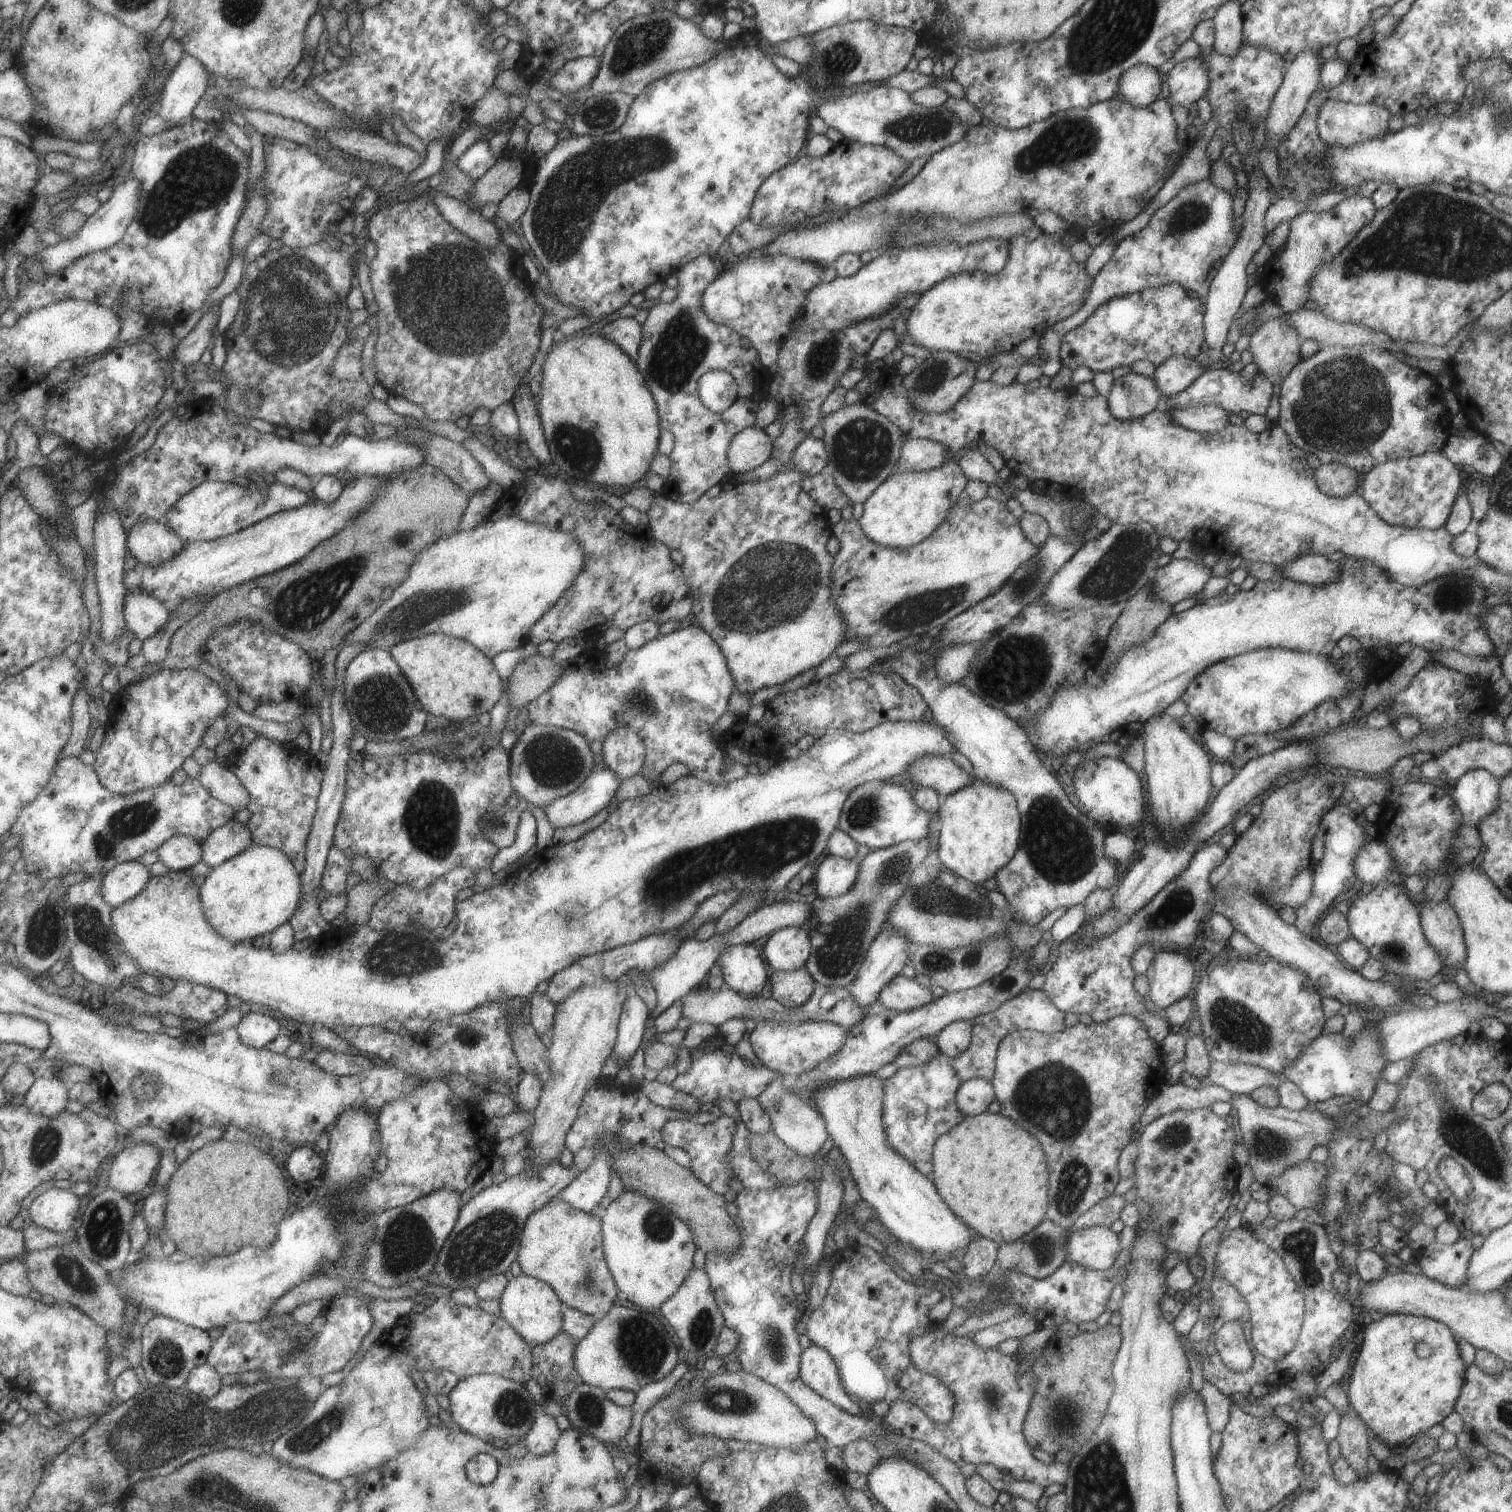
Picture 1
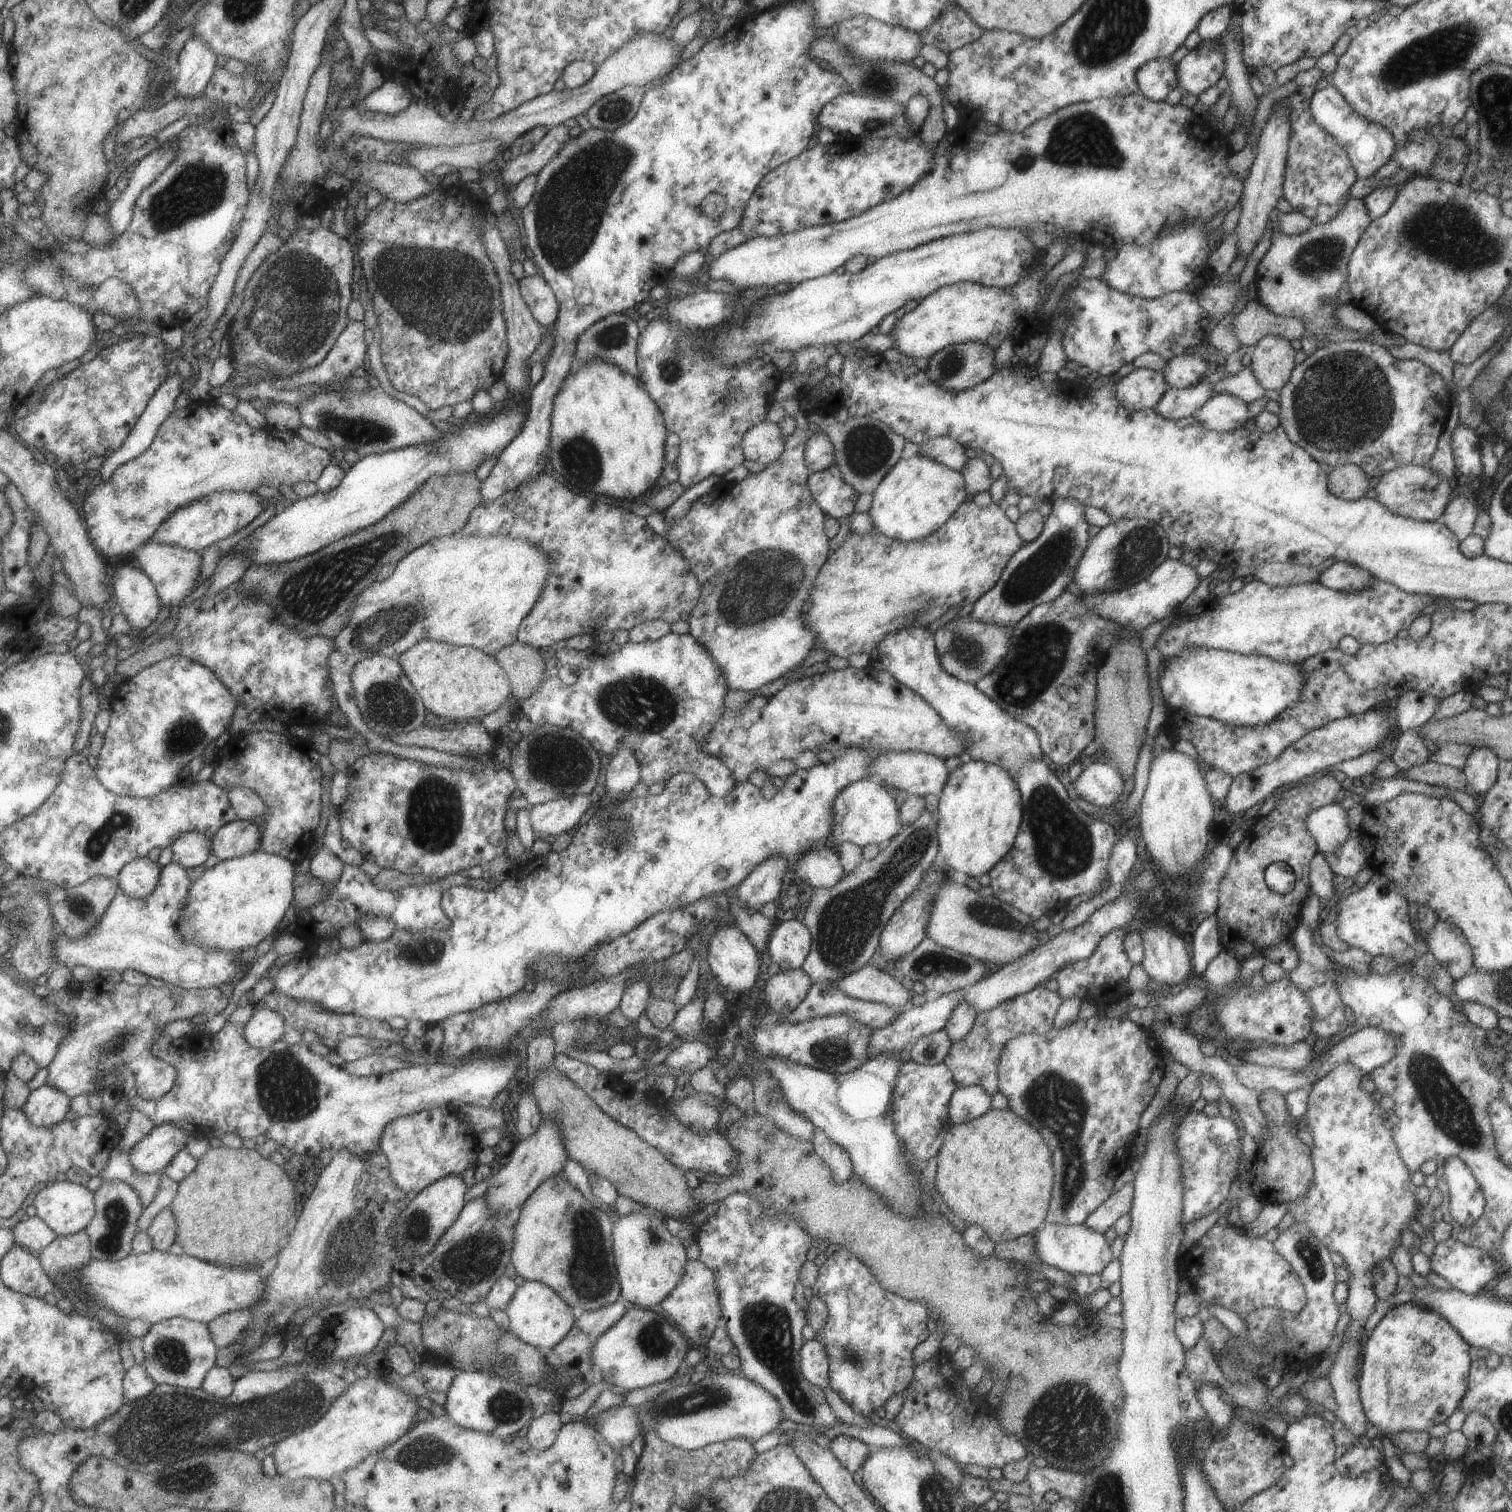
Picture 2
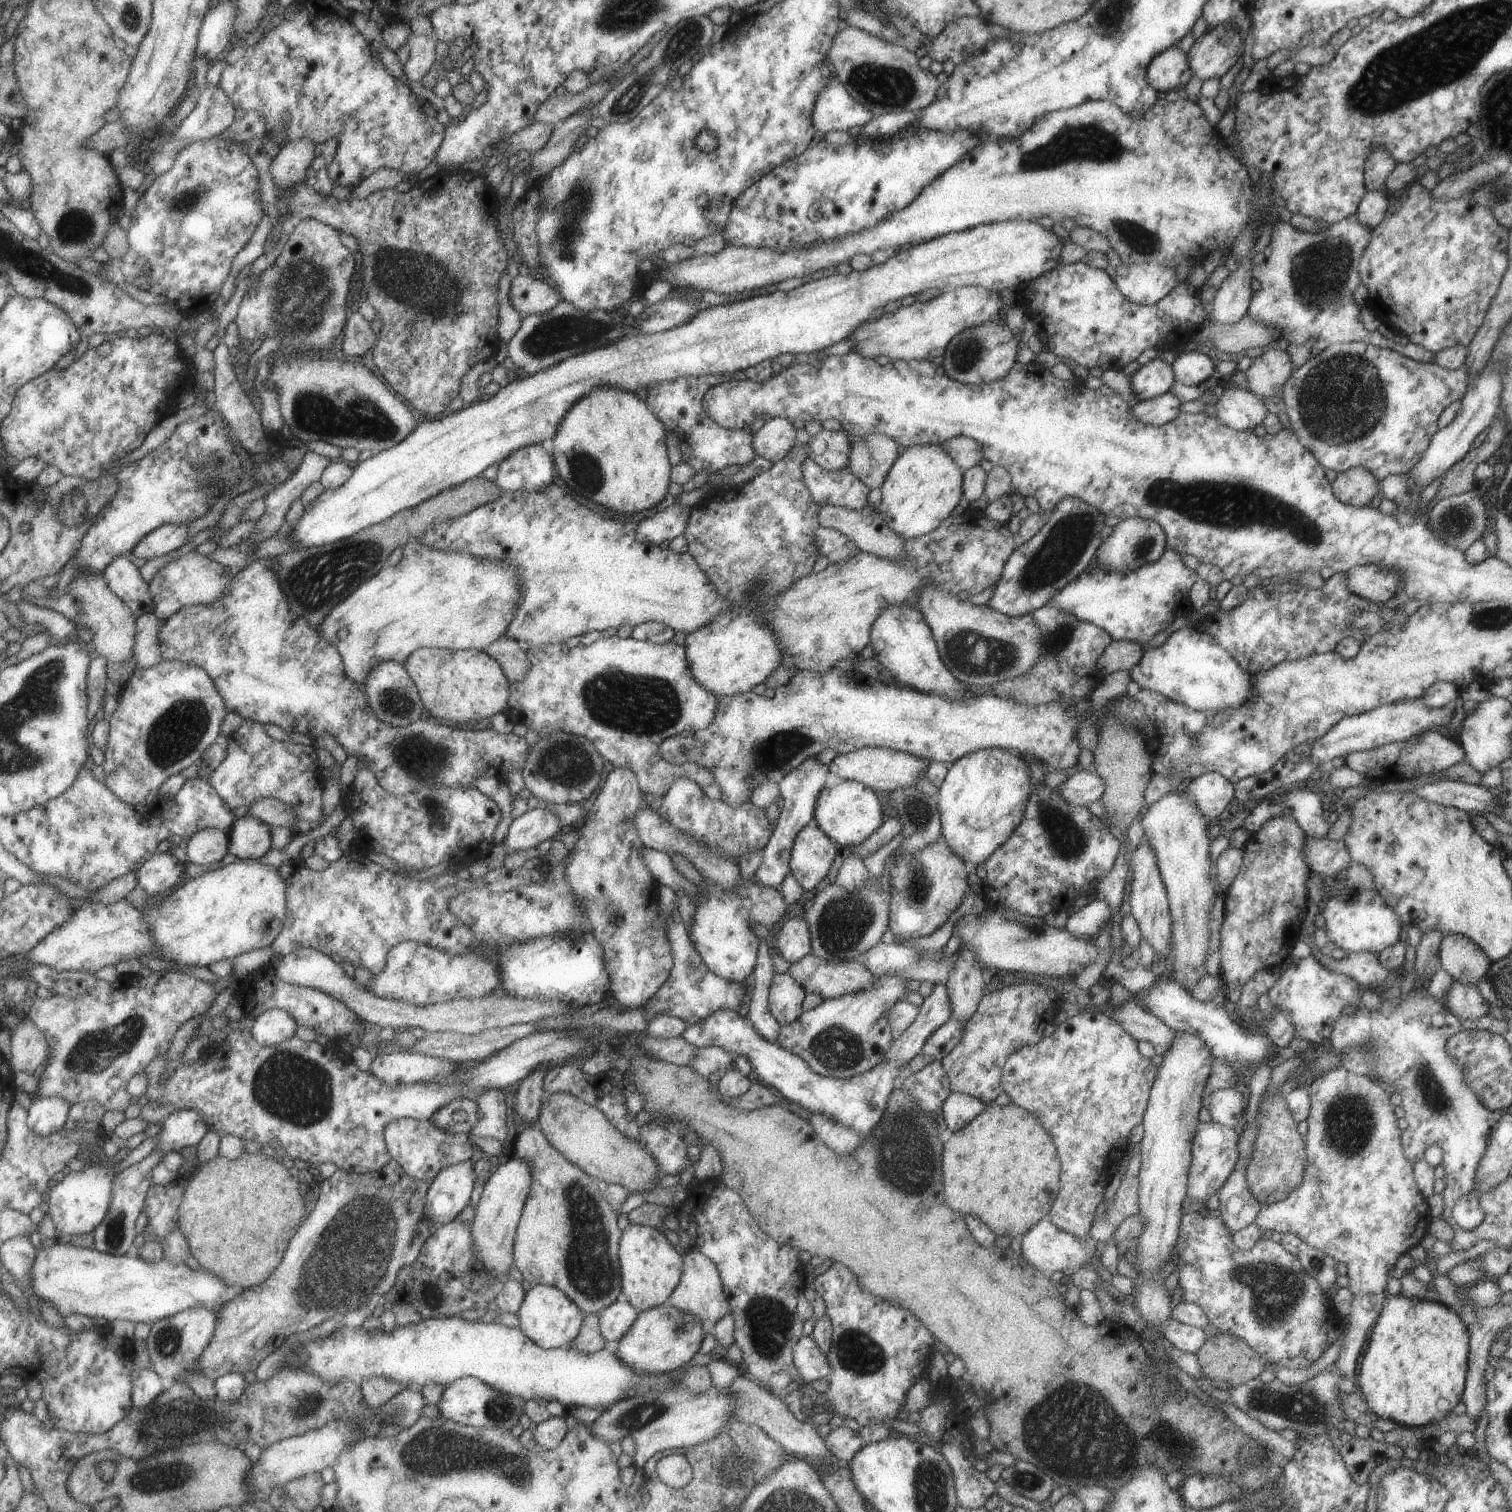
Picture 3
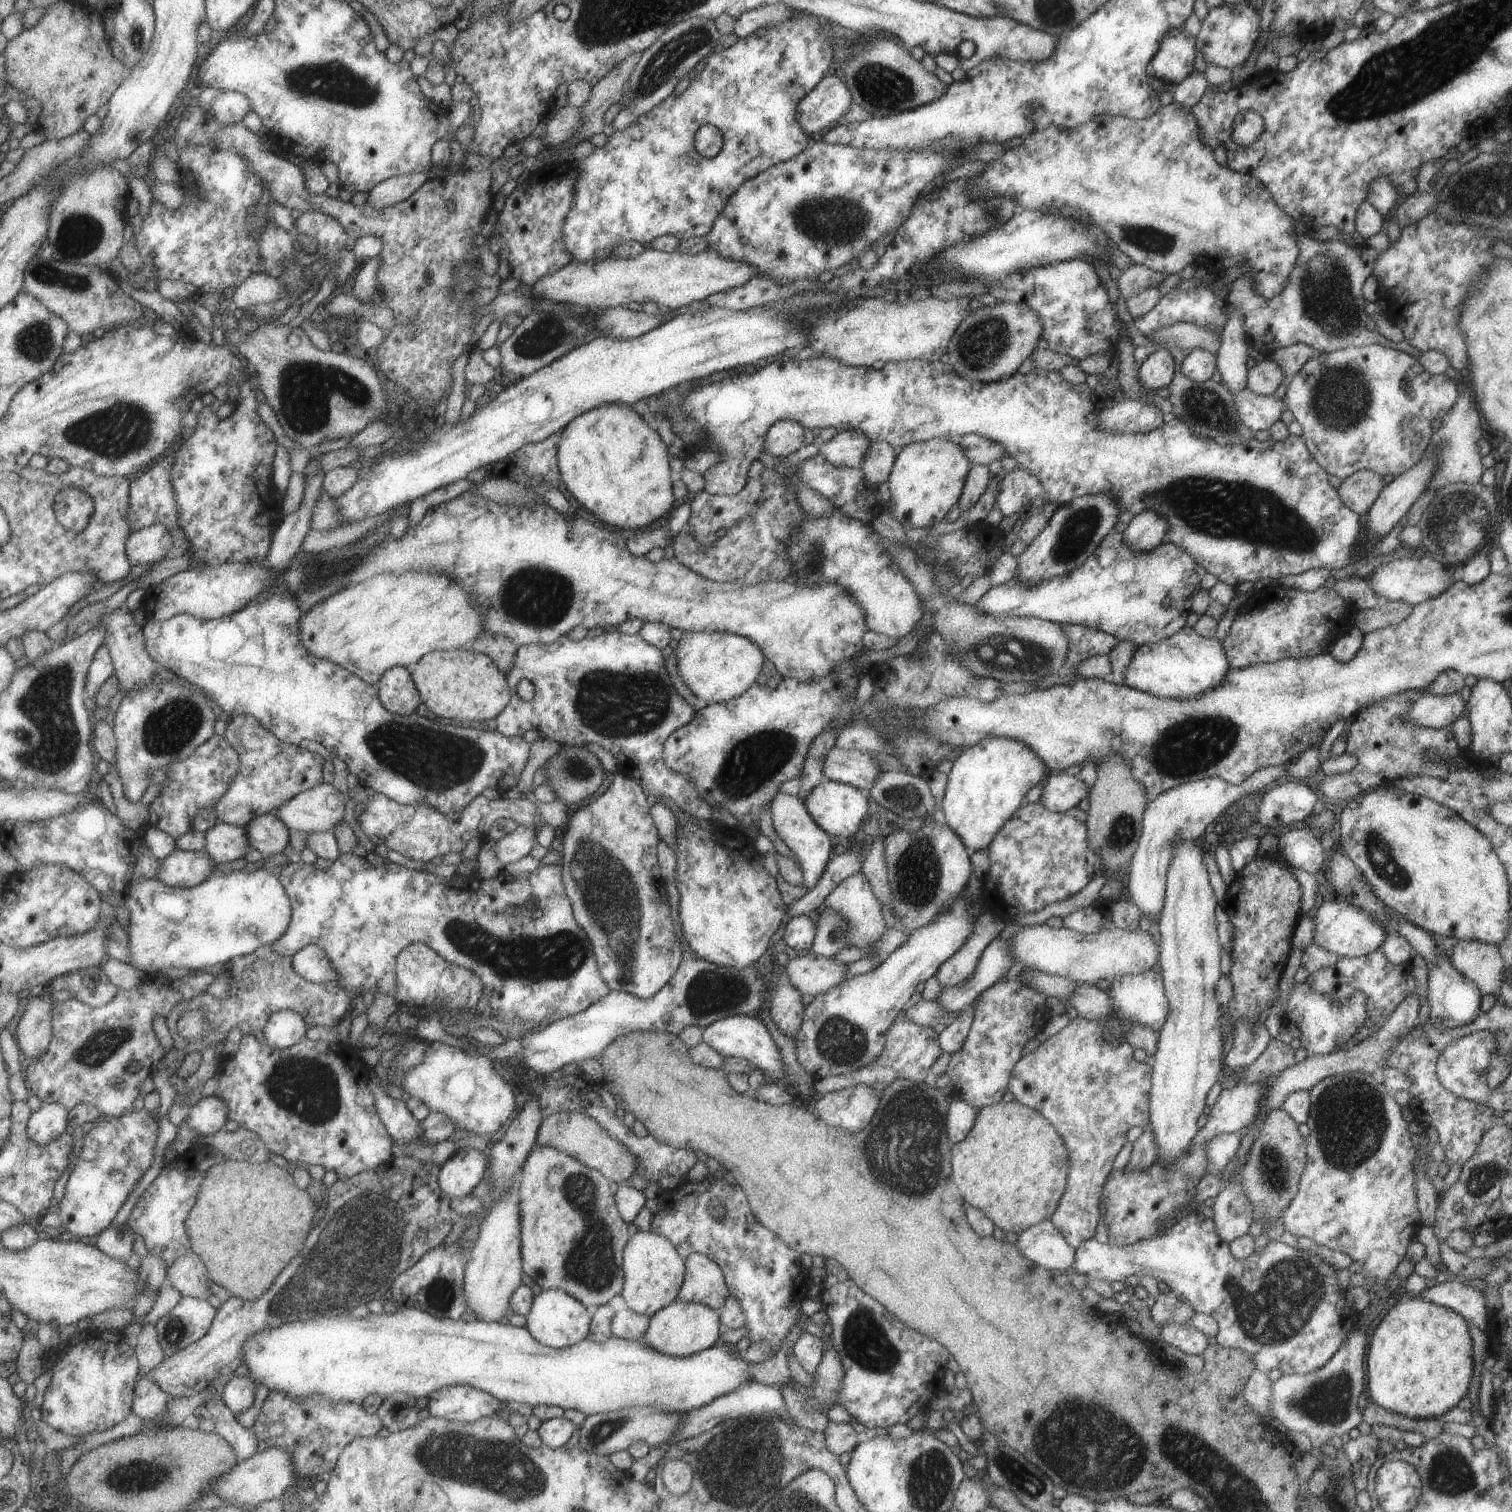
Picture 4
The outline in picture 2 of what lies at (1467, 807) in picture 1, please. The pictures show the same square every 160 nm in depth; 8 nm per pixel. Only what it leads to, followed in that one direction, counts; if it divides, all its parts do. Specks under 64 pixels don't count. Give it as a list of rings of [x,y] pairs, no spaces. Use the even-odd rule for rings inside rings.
[[[1486,746],[1473,747],[1462,768],[1469,790],[1483,794],[1496,781],[1498,756]]]

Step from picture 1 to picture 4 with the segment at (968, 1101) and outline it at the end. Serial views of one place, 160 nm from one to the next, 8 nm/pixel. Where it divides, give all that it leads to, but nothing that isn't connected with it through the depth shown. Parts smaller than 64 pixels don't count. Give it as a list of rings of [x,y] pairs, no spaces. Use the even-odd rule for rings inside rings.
[[[950,1097],[946,1112],[946,1133],[951,1144],[962,1141],[974,1123],[976,1110],[960,1098]]]

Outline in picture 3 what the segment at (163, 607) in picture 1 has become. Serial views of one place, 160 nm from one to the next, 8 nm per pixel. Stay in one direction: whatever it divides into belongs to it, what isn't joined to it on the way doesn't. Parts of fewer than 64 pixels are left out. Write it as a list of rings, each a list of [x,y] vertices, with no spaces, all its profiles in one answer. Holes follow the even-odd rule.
[[[118,556],[103,573],[113,592],[120,596],[136,614],[143,616],[153,611],[155,603],[150,593],[150,583],[141,578],[141,570],[126,556]]]

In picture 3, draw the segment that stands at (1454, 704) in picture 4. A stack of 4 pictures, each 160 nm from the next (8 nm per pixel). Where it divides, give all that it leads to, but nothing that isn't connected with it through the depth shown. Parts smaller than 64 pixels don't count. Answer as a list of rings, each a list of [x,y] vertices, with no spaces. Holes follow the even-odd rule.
[[[1421,698],[1409,699],[1408,701],[1399,701],[1398,703],[1391,703],[1388,705],[1379,705],[1377,708],[1364,712],[1360,715],[1351,715],[1350,717],[1343,717],[1339,722],[1336,722],[1324,735],[1321,735],[1314,741],[1307,741],[1298,744],[1297,747],[1287,751],[1275,764],[1268,768],[1265,772],[1248,776],[1243,780],[1239,780],[1234,784],[1234,795],[1236,799],[1243,804],[1248,804],[1249,800],[1259,801],[1261,799],[1269,798],[1269,796],[1277,795],[1277,792],[1283,786],[1291,786],[1295,782],[1301,782],[1308,778],[1309,774],[1316,768],[1328,766],[1329,761],[1335,756],[1345,757],[1351,751],[1367,751],[1370,748],[1386,745],[1387,743],[1394,743],[1395,741],[1406,741],[1410,736],[1418,736],[1427,730],[1436,730],[1437,726],[1445,726],[1453,718],[1454,701],[1448,702],[1445,706],[1439,708],[1429,708]]]

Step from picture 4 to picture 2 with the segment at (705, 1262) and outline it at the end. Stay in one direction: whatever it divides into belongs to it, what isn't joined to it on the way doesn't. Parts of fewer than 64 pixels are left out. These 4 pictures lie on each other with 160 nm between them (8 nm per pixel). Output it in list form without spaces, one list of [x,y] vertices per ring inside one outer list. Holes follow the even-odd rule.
[[[699,1259],[687,1261],[683,1276],[675,1288],[672,1288],[657,1305],[657,1309],[679,1328],[691,1347],[705,1346],[722,1316],[713,1271],[710,1271]]]

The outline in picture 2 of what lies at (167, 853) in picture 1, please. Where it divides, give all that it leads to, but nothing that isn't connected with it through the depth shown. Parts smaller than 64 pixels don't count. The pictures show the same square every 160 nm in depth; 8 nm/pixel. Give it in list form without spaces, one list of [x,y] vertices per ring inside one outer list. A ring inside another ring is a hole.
[[[191,831],[181,836],[173,844],[174,860],[182,864],[185,868],[203,866],[211,852],[213,839],[207,833]]]

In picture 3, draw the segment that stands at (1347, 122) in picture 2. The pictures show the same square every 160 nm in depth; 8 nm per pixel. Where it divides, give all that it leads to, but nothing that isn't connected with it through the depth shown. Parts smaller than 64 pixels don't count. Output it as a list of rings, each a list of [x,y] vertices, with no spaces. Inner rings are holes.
[[[1372,147],[1364,164],[1364,190],[1367,193],[1384,193],[1385,178],[1393,170],[1394,160],[1382,149]]]

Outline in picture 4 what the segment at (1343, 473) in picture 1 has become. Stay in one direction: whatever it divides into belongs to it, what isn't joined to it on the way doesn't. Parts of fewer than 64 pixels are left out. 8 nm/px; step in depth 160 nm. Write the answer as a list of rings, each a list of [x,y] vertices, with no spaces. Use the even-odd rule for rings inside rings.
[[[1365,469],[1354,472],[1343,479],[1336,491],[1342,503],[1359,515],[1369,510],[1384,486],[1382,477]]]

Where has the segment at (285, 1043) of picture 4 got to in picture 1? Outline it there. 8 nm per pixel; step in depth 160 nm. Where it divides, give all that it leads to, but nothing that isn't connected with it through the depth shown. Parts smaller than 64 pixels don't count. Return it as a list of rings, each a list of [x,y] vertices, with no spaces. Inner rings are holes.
[[[249,1013],[238,1026],[243,1042],[247,1046],[263,1048],[284,1033],[284,1022],[262,1013]]]

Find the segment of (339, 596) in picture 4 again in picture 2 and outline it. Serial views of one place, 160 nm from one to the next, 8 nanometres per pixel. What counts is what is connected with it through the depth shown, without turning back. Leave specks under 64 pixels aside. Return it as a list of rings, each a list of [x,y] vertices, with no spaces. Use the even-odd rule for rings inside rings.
[[[455,532],[449,536],[435,537],[402,558],[389,578],[375,581],[358,596],[350,614],[350,622],[335,638],[336,647],[330,656],[330,671],[338,704],[348,717],[349,724],[364,740],[375,735],[359,708],[352,676],[354,668],[363,659],[383,655],[399,661],[404,652],[423,641],[467,645],[493,657],[500,648],[516,641],[519,623],[532,604],[535,604],[549,571],[550,561],[530,541],[501,535],[482,537]]]

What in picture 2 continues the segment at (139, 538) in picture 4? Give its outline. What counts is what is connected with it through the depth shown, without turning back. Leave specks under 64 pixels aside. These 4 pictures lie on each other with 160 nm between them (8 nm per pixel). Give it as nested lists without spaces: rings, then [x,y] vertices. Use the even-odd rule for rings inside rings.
[[[237,491],[214,492],[185,508],[174,512],[152,536],[153,543],[177,545],[194,551],[202,551],[223,538],[233,536],[247,524],[251,524],[269,506],[269,500],[257,493]]]

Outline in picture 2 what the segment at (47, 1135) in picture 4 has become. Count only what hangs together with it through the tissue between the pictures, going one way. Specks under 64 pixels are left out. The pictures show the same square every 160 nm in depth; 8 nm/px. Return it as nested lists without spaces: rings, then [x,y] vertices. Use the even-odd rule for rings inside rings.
[[[46,1083],[31,1093],[23,1109],[36,1127],[54,1127],[72,1110],[72,1098]]]

